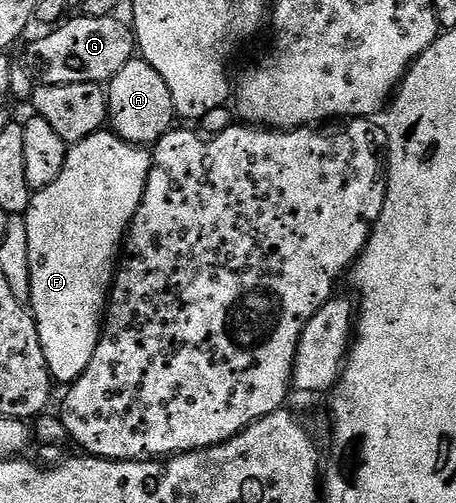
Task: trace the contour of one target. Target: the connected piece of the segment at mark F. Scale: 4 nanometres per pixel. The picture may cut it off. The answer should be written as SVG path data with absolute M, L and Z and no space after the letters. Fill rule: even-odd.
M105 128L75 143L66 156L62 176L58 176L50 188L33 193L32 203L24 215L30 239L30 309L36 319L42 352L53 383L76 382L78 376L86 372L86 364L90 364L94 348L98 348L110 287L122 254L122 243L128 233L128 225L140 207L151 167L152 155L145 147L131 146L111 129Z

